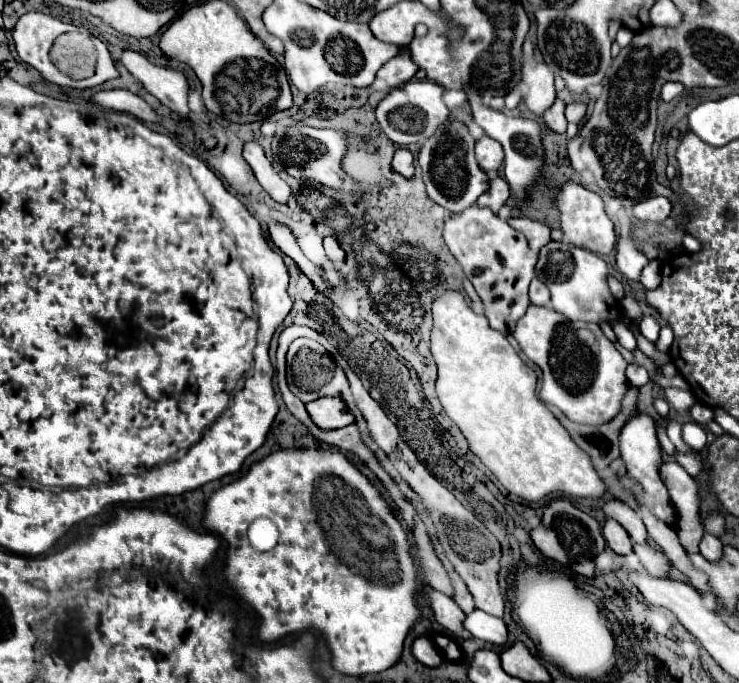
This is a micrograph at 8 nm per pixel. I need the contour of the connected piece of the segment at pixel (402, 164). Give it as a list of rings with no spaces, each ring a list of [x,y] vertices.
[[[399,149],[393,157],[393,169],[397,169],[397,173],[401,173],[403,177],[413,177],[415,173],[413,153],[409,153],[407,149]]]

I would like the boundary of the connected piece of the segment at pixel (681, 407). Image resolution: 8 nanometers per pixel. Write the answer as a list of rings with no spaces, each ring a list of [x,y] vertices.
[[[669,387],[663,393],[665,393],[665,399],[675,409],[677,415],[689,415],[689,409],[695,405],[695,397],[691,391],[681,391],[681,389]]]

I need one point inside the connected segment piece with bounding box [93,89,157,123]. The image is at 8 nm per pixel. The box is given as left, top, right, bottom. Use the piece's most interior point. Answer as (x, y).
(117, 100)

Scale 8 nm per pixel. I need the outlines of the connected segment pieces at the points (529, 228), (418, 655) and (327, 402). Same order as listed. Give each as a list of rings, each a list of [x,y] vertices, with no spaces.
[[[509,217],[507,223],[513,225],[513,229],[521,231],[527,237],[529,247],[533,251],[539,251],[543,245],[547,245],[551,241],[551,229],[545,223],[533,221],[529,217]]]
[[[417,637],[411,645],[411,651],[413,651],[415,659],[427,667],[437,667],[441,663],[441,655],[429,637]]]
[[[321,397],[311,401],[307,403],[307,411],[319,429],[341,429],[355,421],[349,409],[345,409],[345,403],[337,401],[337,397]]]

